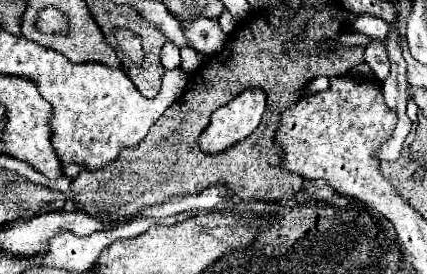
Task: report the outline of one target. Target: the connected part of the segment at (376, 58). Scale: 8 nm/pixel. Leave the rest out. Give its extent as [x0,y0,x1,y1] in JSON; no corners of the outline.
[365,39,389,81]

